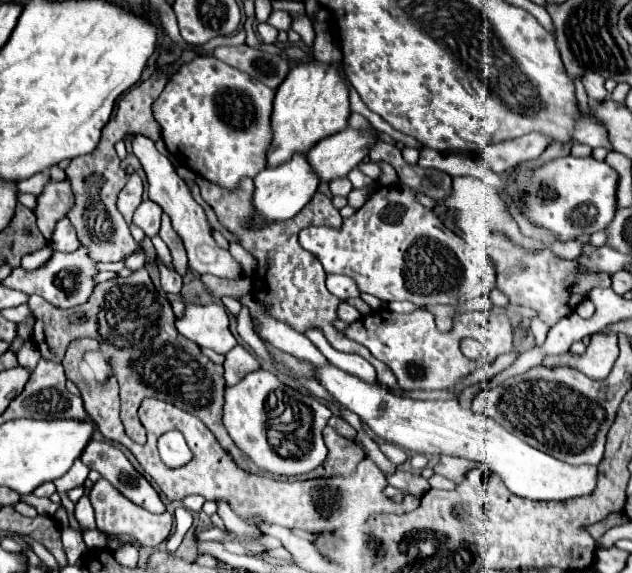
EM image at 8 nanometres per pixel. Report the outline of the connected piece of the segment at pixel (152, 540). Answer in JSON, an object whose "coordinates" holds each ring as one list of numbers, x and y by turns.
{"coordinates":[[100,479,94,483,94,487,90,489,90,503,92,503,94,513,96,513,98,531,112,533,112,535,128,533,128,535,134,535,142,545,148,545,148,547,156,547,158,543,162,543,172,529,174,517,168,511,156,515,156,513,150,513,150,511,134,505,120,491,116,491,106,479]]}

